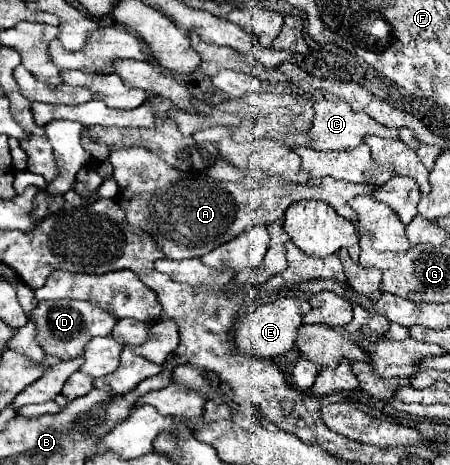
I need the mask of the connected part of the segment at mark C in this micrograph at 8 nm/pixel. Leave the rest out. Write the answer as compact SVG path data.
M320 100L314 104L316 110L316 118L314 124L310 128L310 134L314 136L314 142L310 144L310 148L314 150L342 150L342 148L356 148L364 142L364 136L376 134L376 136L384 136L384 138L398 138L398 130L396 128L388 128L380 122L376 122L374 118L368 118L368 114L364 112L354 112L348 102L342 100Z

